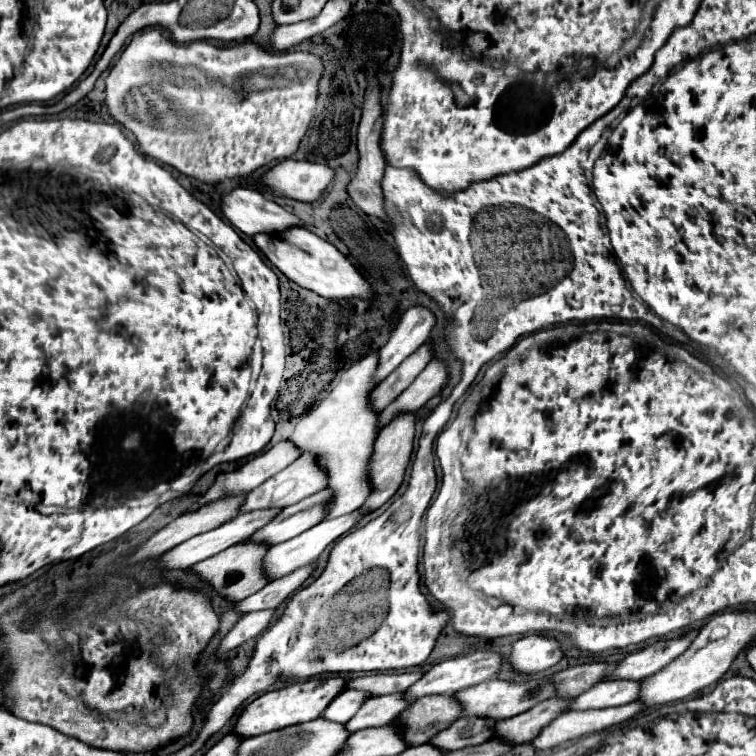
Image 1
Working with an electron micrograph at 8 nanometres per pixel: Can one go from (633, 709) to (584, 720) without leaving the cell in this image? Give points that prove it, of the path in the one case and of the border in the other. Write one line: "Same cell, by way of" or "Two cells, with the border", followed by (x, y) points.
Same cell, by way of (608, 716)

